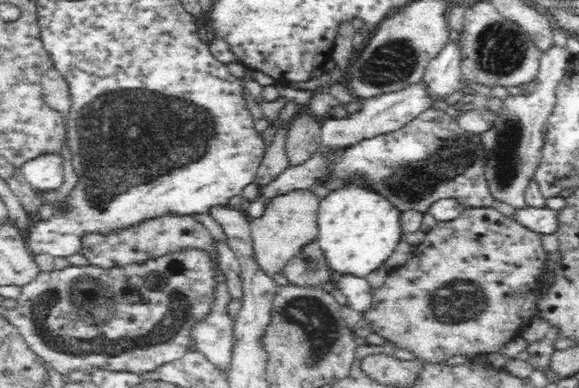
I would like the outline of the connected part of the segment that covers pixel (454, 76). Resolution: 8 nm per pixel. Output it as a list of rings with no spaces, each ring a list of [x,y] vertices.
[[[461,33],[458,34],[458,39],[447,41],[426,69],[423,82],[428,85],[435,101],[442,99],[451,102],[456,97],[456,91],[464,87],[460,47],[462,47]]]

